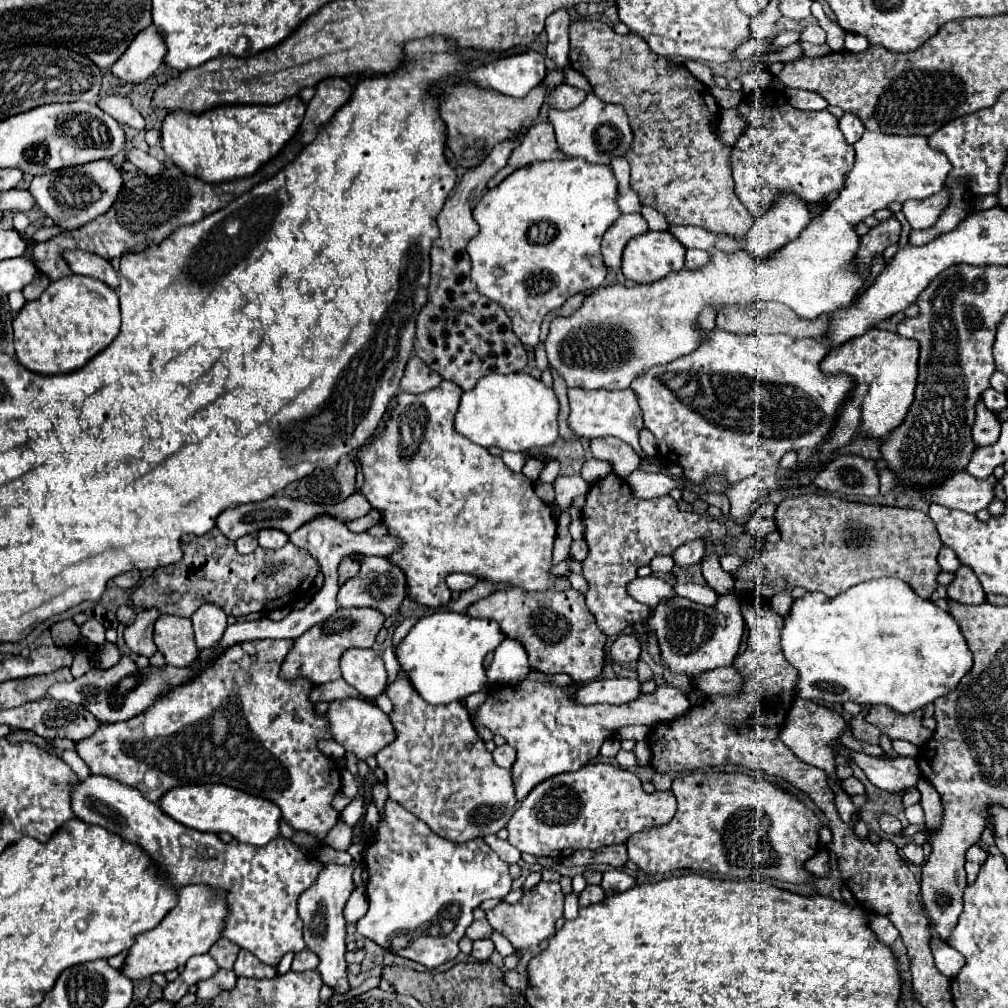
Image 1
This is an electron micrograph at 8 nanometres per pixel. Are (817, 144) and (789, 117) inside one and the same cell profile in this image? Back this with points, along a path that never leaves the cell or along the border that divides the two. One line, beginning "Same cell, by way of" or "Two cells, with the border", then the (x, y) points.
Same cell, by way of (817, 135)

